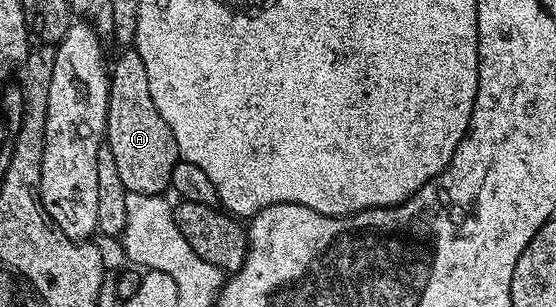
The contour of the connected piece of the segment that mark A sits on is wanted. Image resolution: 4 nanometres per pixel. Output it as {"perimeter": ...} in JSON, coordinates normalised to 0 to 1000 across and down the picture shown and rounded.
{"perimeter":[[[241,156],[223,160],[219,173],[196,254],[189,463],[210,521],[223,622],[291,635],[306,609],[311,547],[326,524],[318,456],[311,456],[297,378],[282,365],[282,339],[275,339],[275,313],[268,313],[268,248],[261,248],[254,182]]]}

